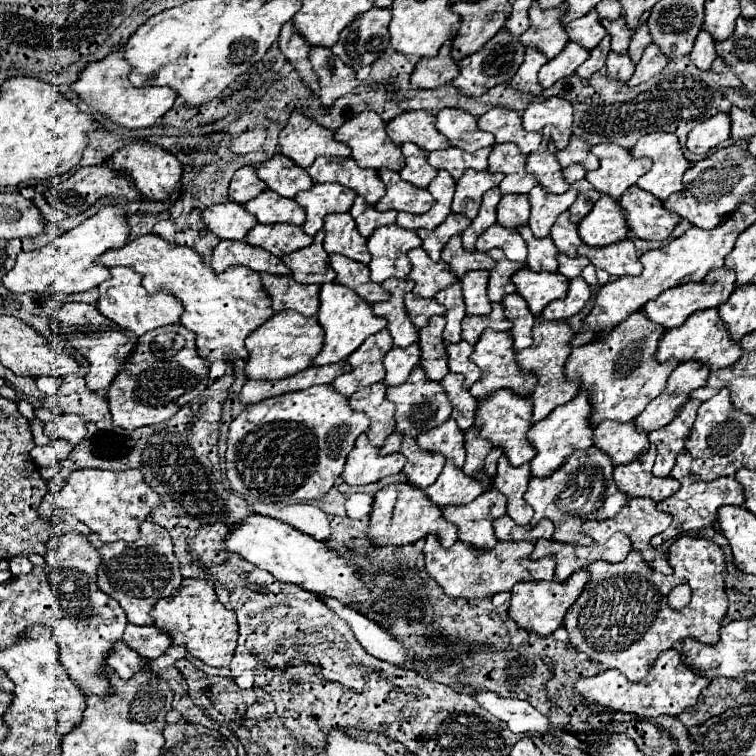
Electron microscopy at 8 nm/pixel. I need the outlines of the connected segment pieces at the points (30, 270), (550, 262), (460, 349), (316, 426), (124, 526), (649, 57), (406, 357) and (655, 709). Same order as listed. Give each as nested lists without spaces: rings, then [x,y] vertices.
[[[107,204],[101,210],[87,218],[77,228],[61,234],[55,242],[45,248],[31,250],[17,256],[17,264],[11,272],[5,274],[3,284],[11,292],[41,292],[41,294],[55,294],[55,292],[85,292],[95,288],[99,282],[111,278],[107,266],[97,264],[97,258],[111,248],[121,248],[129,240],[129,224],[127,224],[127,206]]]
[[[527,224],[519,226],[517,228],[519,234],[523,236],[523,240],[527,242],[527,266],[535,272],[541,272],[541,270],[547,270],[547,272],[555,272],[557,270],[557,248],[551,240],[551,236],[545,236],[545,238],[535,238],[531,228]]]
[[[465,340],[457,342],[457,344],[449,344],[447,346],[447,352],[449,352],[449,370],[451,372],[459,372],[465,376],[465,386],[471,386],[473,382],[477,382],[481,378],[481,368],[477,364],[471,362],[471,352],[473,352],[473,346]]]
[[[329,384],[249,404],[229,426],[225,452],[229,484],[253,502],[319,500],[341,476],[347,454],[369,424],[369,416],[355,412],[347,396]]]
[[[83,468],[71,472],[69,480],[63,484],[57,508],[77,516],[83,524],[91,528],[91,532],[99,534],[103,542],[115,542],[115,540],[135,542],[139,540],[139,526],[161,504],[163,504],[161,496],[155,490],[151,490],[151,486],[143,480],[143,474],[139,470],[107,472],[107,470]]]
[[[649,44],[643,52],[643,58],[639,60],[635,74],[629,78],[629,86],[637,86],[641,82],[647,82],[649,78],[653,78],[655,74],[659,74],[659,70],[663,70],[667,66],[669,58],[659,50],[657,44]]]
[[[415,342],[413,346],[407,346],[407,348],[393,348],[391,352],[387,352],[387,356],[383,360],[383,366],[387,370],[387,376],[385,376],[387,386],[403,384],[409,378],[413,366],[419,364],[419,358],[421,358],[419,342]]]
[[[671,648],[659,654],[653,668],[641,682],[627,680],[619,670],[605,670],[591,678],[581,678],[575,684],[575,690],[585,696],[589,702],[597,702],[601,706],[607,706],[615,712],[633,712],[641,718],[657,718],[661,714],[667,716],[679,716],[685,708],[693,706],[701,694],[701,690],[709,684],[705,676],[699,676],[695,670],[691,670],[683,658],[681,652]]]

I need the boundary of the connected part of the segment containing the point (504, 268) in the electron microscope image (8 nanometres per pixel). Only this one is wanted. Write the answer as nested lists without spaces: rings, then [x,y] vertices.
[[[493,248],[489,250],[491,256],[495,258],[497,266],[491,270],[491,278],[489,278],[489,298],[491,302],[501,302],[503,294],[507,292],[513,292],[513,282],[511,282],[511,276],[523,268],[523,264],[519,262],[511,262],[503,250],[499,248]]]

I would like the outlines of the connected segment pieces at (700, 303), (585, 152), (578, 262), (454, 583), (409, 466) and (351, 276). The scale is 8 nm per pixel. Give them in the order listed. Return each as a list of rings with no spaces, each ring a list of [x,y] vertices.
[[[723,266],[723,268],[717,268],[717,270],[709,270],[709,274],[701,282],[687,282],[683,286],[669,288],[667,292],[659,294],[657,300],[647,302],[643,312],[649,316],[649,320],[653,320],[657,324],[663,324],[669,330],[669,328],[681,326],[693,312],[721,306],[723,302],[729,300],[733,290],[735,290],[735,270]]]
[[[573,136],[563,150],[557,150],[555,156],[563,168],[567,168],[571,164],[583,164],[585,170],[597,170],[599,168],[599,158],[591,152],[591,146],[577,136]]]
[[[559,252],[557,258],[559,258],[559,272],[561,272],[563,276],[567,276],[567,278],[575,278],[575,276],[579,276],[581,270],[589,264],[589,260],[587,260],[585,256],[569,258],[569,256],[565,256],[565,254]]]
[[[435,534],[427,536],[425,542],[425,564],[427,572],[439,582],[439,586],[455,598],[483,598],[493,596],[497,592],[509,592],[517,582],[529,580],[553,580],[555,576],[555,556],[545,556],[541,560],[531,560],[531,552],[535,542],[497,542],[493,550],[483,552],[467,546],[463,542],[455,542],[451,548],[443,548]]]
[[[393,432],[385,440],[385,446],[381,448],[381,454],[391,454],[391,452],[403,452],[407,456],[407,464],[405,464],[403,472],[405,472],[407,480],[417,488],[431,486],[445,466],[443,454],[421,450],[413,438],[409,438],[409,442],[407,442],[397,432]]]
[[[331,254],[329,260],[331,260],[331,266],[337,272],[335,282],[343,284],[343,286],[347,284],[347,288],[355,290],[369,304],[383,302],[383,300],[391,298],[391,294],[381,284],[375,284],[369,278],[369,266],[365,266],[361,262],[355,262],[347,256],[339,256],[339,254]]]

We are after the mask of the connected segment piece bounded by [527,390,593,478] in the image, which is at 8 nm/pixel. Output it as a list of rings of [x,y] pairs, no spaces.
[[[581,390],[571,402],[567,402],[567,406],[561,406],[559,410],[555,410],[555,414],[551,414],[551,418],[543,418],[543,422],[537,422],[529,430],[529,442],[537,448],[537,456],[531,460],[533,476],[549,476],[569,458],[569,454],[573,454],[575,450],[589,450],[593,446],[593,426],[589,422],[589,414],[589,394],[587,390]]]

